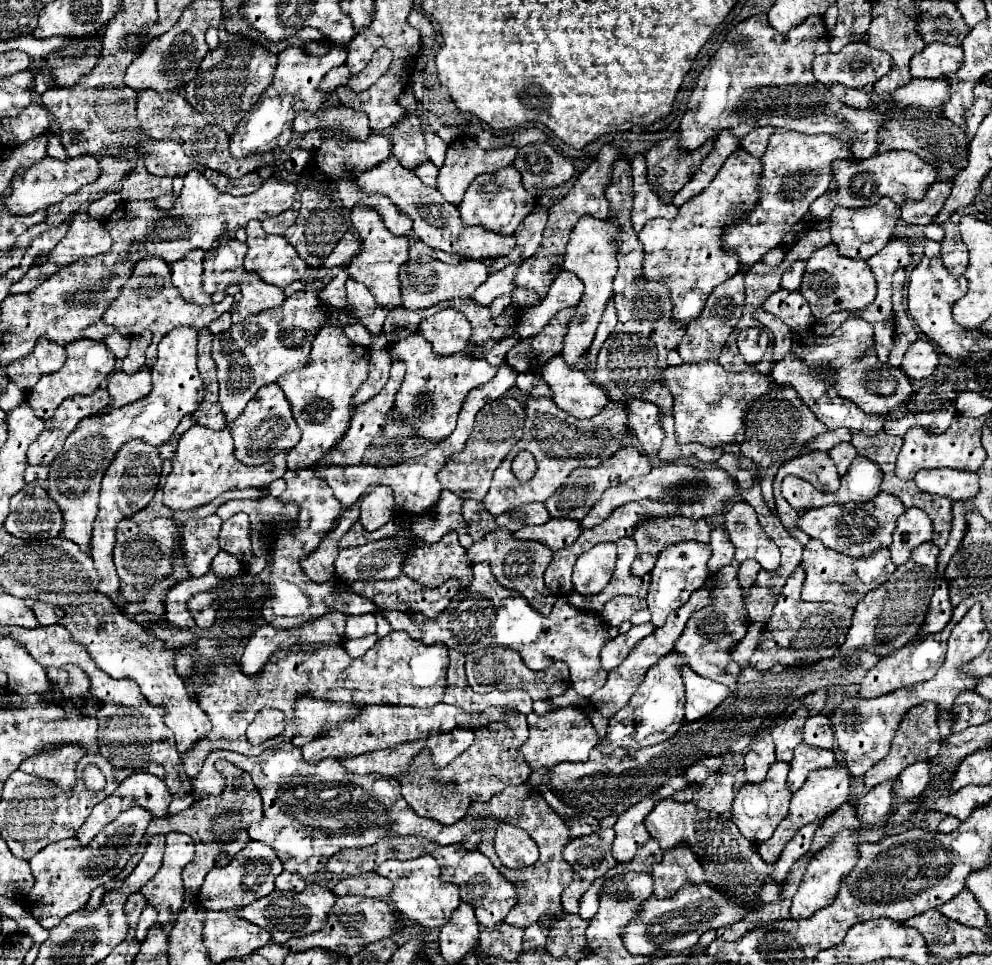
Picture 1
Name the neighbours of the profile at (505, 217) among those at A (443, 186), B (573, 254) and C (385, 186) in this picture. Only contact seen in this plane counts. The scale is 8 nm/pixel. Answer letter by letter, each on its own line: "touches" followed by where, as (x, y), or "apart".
A: touches (479, 175)
B: apart
C: touches (480, 225)

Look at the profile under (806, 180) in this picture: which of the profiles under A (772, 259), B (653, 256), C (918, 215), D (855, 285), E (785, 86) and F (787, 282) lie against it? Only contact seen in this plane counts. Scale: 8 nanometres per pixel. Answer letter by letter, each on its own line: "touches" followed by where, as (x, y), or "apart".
A: touches (768, 252)
B: touches (742, 216)
C: apart
D: apart
E: touches (818, 133)
F: apart

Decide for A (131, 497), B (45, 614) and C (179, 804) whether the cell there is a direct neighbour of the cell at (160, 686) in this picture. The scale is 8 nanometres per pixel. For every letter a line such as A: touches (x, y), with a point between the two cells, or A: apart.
A: touches (109, 597)
B: touches (63, 613)
C: apart

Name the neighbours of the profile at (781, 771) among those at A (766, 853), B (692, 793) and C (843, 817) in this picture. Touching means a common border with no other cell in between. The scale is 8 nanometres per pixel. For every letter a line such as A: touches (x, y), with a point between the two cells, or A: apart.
A: touches (779, 821)
B: touches (732, 801)
C: apart

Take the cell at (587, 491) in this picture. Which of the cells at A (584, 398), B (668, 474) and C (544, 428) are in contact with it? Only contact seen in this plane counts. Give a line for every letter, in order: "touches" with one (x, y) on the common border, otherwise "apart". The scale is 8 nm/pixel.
A: apart
B: touches (611, 487)
C: touches (583, 466)

